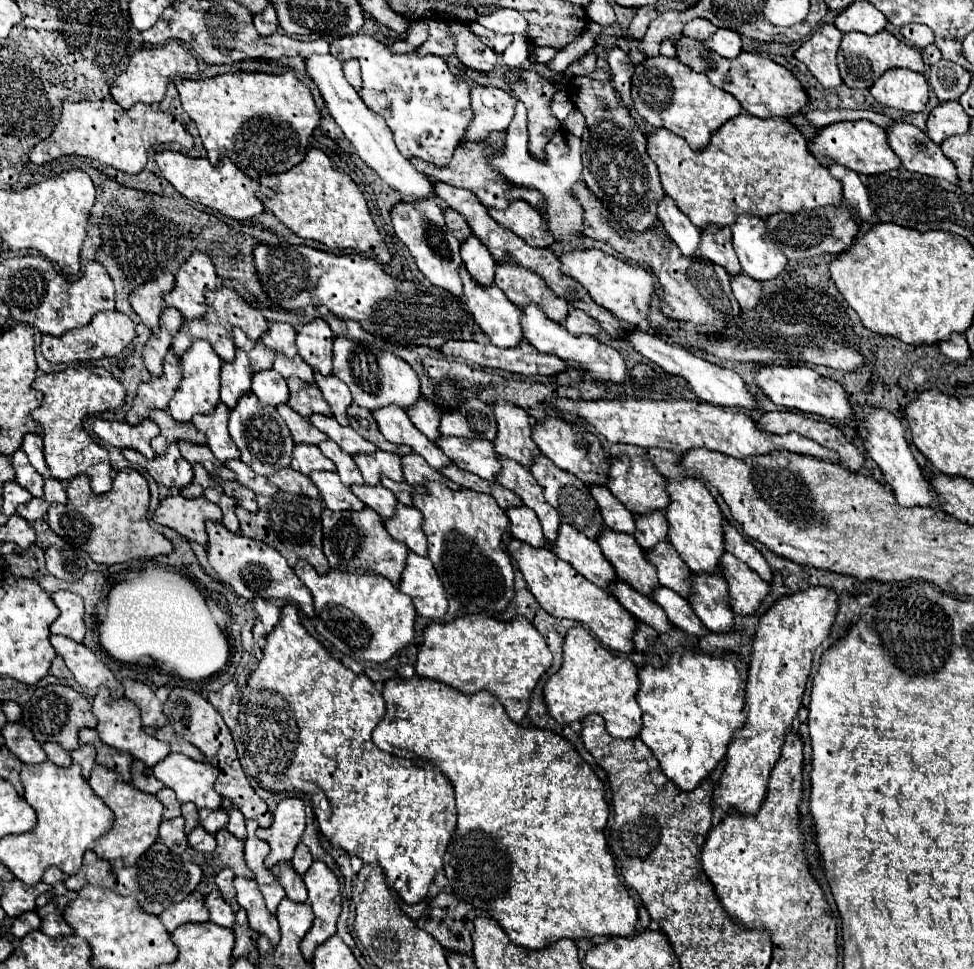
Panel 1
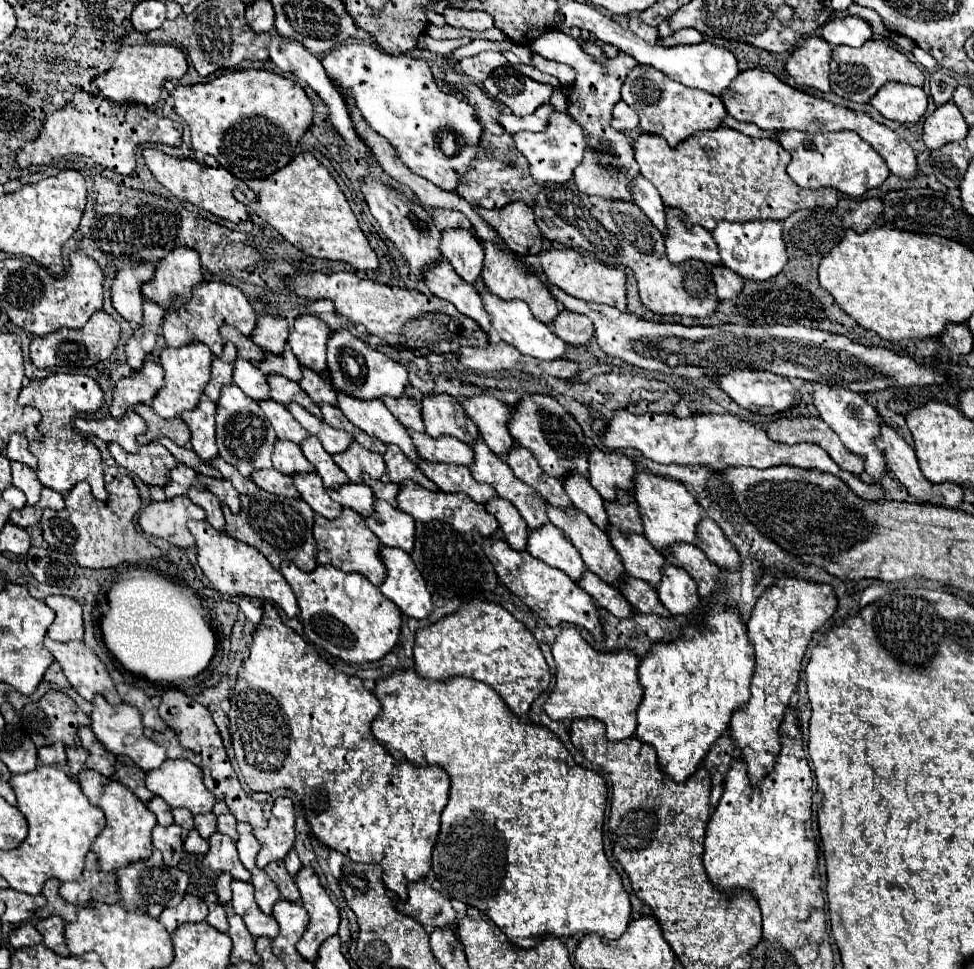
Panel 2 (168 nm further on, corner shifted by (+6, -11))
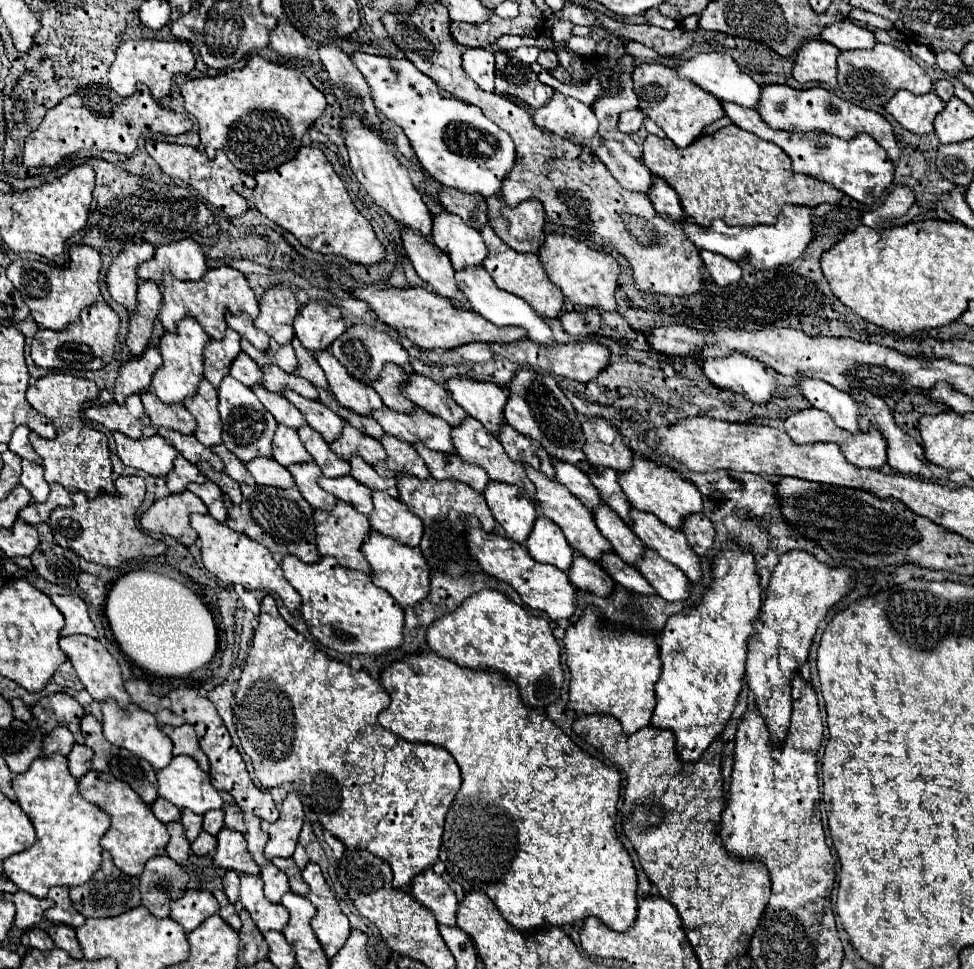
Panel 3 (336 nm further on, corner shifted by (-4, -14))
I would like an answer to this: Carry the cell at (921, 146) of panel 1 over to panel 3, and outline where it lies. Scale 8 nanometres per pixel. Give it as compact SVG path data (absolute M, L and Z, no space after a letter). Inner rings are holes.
M780 84L764 86L756 110L762 116L762 120L770 128L776 128L776 130L786 130L786 132L818 130L818 132L834 134L834 136L846 138L846 140L854 138L856 134L866 132L868 136L872 136L886 150L886 154L890 156L892 162L898 162L898 158L900 158L900 148L898 148L896 138L892 134L892 126L882 114L872 112L872 110L864 110L860 106L854 106L852 102L838 98L832 90L826 90L822 86L814 86L814 88L808 88L808 90L796 90L796 88L780 86Z

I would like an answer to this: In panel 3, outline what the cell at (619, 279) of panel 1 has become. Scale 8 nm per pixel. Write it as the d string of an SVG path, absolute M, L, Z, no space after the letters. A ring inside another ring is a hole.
M546 232L544 236L546 240L538 250L538 258L544 266L544 272L556 286L560 286L562 294L578 306L596 306L614 312L616 310L614 288L620 274L620 266L616 264L616 260L610 254L594 250L592 246L580 242L574 236L556 232Z

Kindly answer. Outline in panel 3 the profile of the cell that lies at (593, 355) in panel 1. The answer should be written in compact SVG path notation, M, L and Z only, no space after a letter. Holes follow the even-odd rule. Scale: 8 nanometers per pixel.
M474 266L474 268L462 268L462 270L456 270L456 282L458 282L458 288L466 294L466 298L470 300L472 304L472 310L482 314L488 322L496 324L496 326L522 326L528 330L528 338L536 344L542 344L542 346L552 346L554 344L554 336L552 336L552 330L548 328L548 324L544 322L544 318L540 318L536 314L536 310L526 304L526 300L520 300L518 296L514 294L508 294L504 290L498 290L498 286L494 284L492 276L484 270L484 266Z

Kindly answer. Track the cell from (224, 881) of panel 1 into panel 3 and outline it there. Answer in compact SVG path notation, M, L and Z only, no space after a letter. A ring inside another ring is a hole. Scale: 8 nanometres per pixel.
M228 870L222 878L222 884L224 884L224 892L228 900L234 904L238 900L238 874L234 870Z

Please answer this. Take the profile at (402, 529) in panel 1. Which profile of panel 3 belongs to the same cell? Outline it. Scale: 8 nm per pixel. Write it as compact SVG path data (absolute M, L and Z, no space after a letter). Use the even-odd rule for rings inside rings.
M372 492L374 510L370 512L368 520L370 526L386 536L392 536L408 546L418 546L422 540L422 520L414 516L398 498L392 498L390 494Z

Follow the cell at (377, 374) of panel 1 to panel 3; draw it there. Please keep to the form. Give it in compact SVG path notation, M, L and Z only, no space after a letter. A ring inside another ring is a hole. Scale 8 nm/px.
M358 324L358 326L350 326L342 336L338 336L338 340L334 340L334 344L330 346L332 354L338 358L338 362L342 366L348 368L348 372L358 378L364 384L372 384L378 374L382 372L386 362L394 362L398 366L408 364L408 352L402 348L400 342L396 342L388 332L376 330L368 324Z

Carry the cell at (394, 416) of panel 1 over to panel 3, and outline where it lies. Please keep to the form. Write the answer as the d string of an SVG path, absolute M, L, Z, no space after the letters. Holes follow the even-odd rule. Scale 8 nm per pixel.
M326 348L326 352L314 352L314 356L328 378L332 394L344 408L354 410L362 416L370 416L372 410L378 410L384 406L372 386L362 384L360 380L354 380L354 376L350 376L346 368L338 360L334 360L334 354L330 352L330 348Z

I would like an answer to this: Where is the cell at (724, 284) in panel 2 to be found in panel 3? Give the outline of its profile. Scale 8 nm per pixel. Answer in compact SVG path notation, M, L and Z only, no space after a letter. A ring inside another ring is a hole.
M700 250L700 256L704 262L704 268L710 272L712 280L718 286L728 286L740 280L742 270L738 264L734 264L734 260L726 260L726 256L718 256L708 250Z

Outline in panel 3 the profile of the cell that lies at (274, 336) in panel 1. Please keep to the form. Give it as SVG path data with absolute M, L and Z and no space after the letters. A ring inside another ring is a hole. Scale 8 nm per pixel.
M270 286L262 294L260 314L254 318L254 326L264 330L278 344L290 344L294 338L292 322L298 314L298 304L290 288Z

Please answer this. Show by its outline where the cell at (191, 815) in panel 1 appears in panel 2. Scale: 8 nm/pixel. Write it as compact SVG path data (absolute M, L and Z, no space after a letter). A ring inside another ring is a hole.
M172 809L172 813L174 813L174 821L182 827L182 833L186 837L188 831L194 829L194 815L188 809Z

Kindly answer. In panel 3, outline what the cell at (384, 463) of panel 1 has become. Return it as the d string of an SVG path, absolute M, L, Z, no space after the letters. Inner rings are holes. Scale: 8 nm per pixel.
M344 420L342 436L338 440L334 440L334 444L330 444L330 448L346 460L350 460L352 456L362 456L368 464L386 460L386 452L382 448L382 444L378 440L374 440L372 436L358 432L354 426L346 424L346 420Z

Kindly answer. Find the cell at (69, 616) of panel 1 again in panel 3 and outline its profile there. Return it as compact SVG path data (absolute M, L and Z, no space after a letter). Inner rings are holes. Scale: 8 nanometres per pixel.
M66 594L66 596L52 596L52 602L60 608L60 612L66 618L64 628L60 630L60 636L72 636L72 634L86 634L96 638L96 628L88 616L88 606L80 596Z

